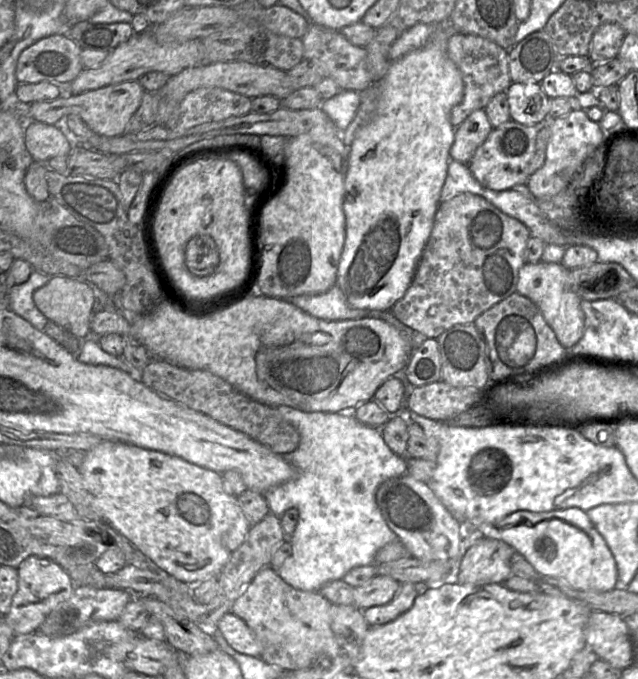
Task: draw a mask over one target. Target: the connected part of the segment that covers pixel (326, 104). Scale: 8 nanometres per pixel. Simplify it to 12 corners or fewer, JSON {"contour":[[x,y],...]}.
{"contour":[[343,90],[320,108],[340,131],[354,119],[359,92]]}

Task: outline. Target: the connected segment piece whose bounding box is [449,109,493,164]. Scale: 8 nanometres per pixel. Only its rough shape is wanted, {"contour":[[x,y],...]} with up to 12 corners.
{"contour":[[484,109],[458,127],[450,160],[466,163],[493,129]]}

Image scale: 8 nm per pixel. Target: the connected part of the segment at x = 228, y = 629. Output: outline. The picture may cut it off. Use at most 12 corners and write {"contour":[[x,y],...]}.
{"contour":[[227,613],[218,631],[235,651],[254,657],[261,643],[238,616]]}

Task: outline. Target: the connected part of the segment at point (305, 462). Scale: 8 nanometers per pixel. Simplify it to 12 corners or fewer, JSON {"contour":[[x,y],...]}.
{"contour":[[276,409],[295,476],[263,494],[296,508],[276,572],[318,592],[398,539],[375,494],[407,460],[352,412]]}

